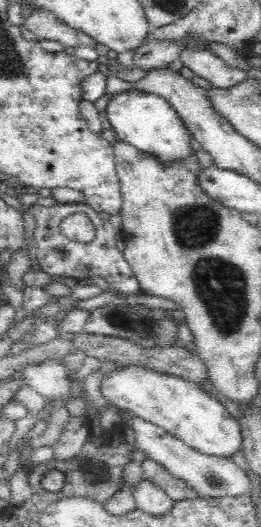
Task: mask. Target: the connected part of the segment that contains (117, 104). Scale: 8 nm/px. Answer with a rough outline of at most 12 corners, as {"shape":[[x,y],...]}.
{"shape":[[133,88],[106,117],[119,141],[175,163],[196,142],[171,104]]}

